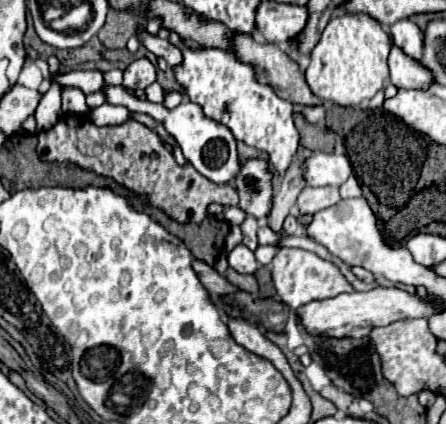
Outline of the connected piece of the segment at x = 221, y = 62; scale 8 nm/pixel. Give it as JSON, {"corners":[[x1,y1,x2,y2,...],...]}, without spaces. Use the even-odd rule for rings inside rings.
{"corners":[[170,33,170,41,178,45,184,55,182,65,174,67,174,75,182,89,186,89,188,99,202,105,208,117,222,121,238,141,266,151,270,163,282,179,300,143,300,135,292,119,292,103,280,99,268,85,258,83,252,67,240,63,230,49,194,51,188,49,176,33]]}

